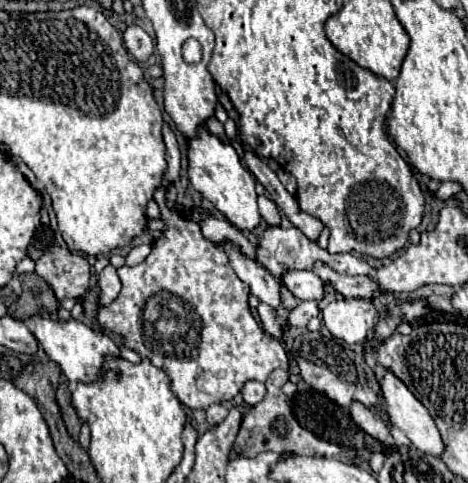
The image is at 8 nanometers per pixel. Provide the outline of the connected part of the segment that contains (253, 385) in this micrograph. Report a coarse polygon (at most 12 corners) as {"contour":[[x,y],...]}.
{"contour":[[247,381],[241,391],[245,403],[257,405],[267,389],[261,381]]}

